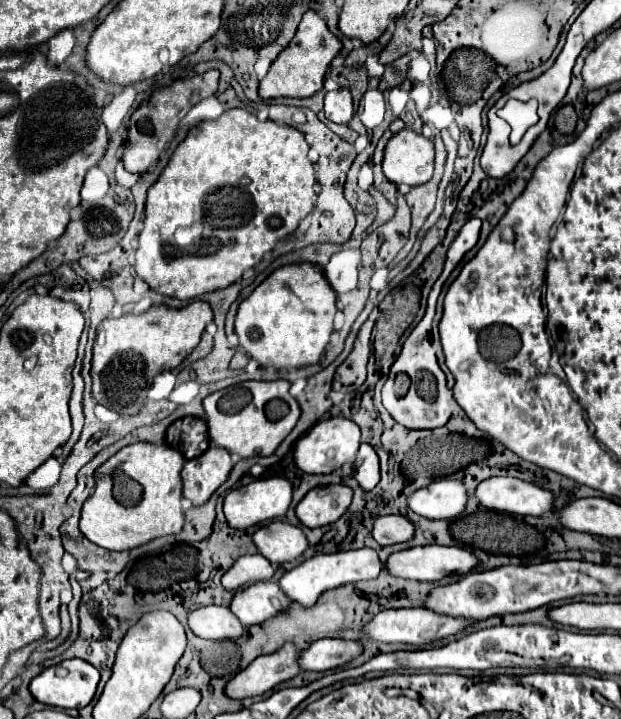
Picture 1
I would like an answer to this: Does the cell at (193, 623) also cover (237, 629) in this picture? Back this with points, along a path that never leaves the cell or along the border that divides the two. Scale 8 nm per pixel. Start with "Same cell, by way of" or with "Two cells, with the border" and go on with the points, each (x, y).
Same cell, by way of (215, 625)

